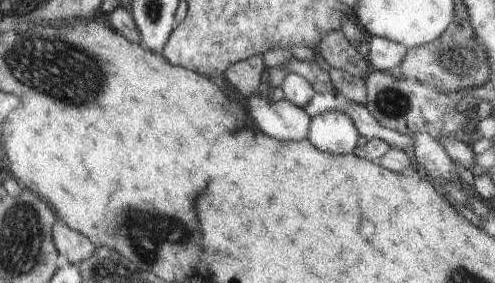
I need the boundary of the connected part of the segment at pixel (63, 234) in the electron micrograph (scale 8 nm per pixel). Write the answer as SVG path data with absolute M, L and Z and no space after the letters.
M60 220L52 223L50 237L52 237L52 245L54 245L56 253L64 256L68 264L77 264L86 257L90 257L95 248L87 237L70 229Z

